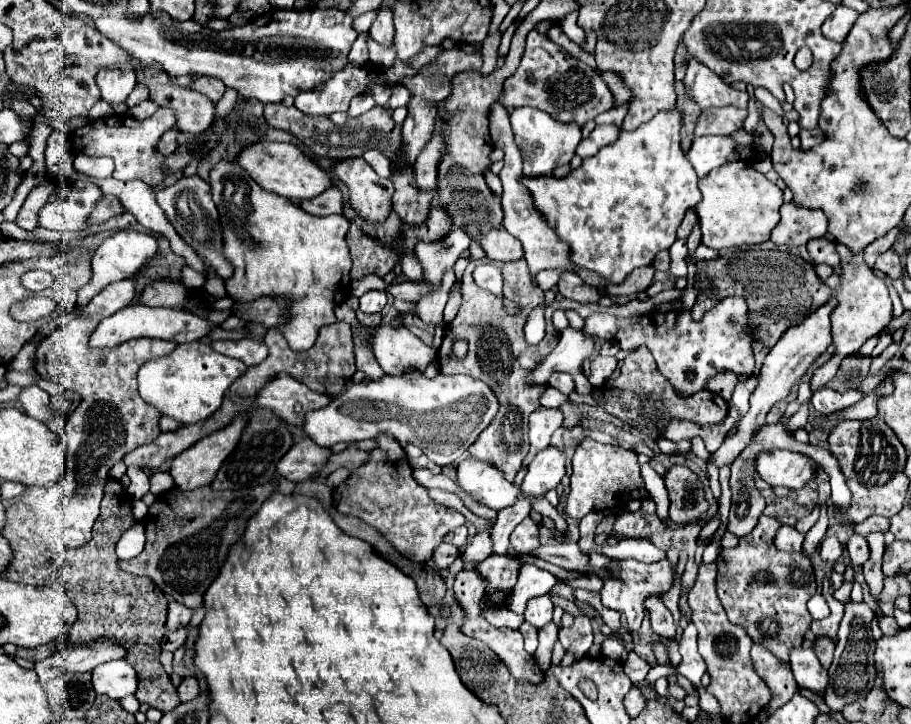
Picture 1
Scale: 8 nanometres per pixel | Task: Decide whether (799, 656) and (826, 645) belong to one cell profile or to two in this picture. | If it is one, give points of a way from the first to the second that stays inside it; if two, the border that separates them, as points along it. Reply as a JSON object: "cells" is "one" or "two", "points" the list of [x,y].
{"cells":"two","points":[[813,647],[815,649],[815,654],[818,656],[819,662],[822,663],[822,665],[827,670]]}

